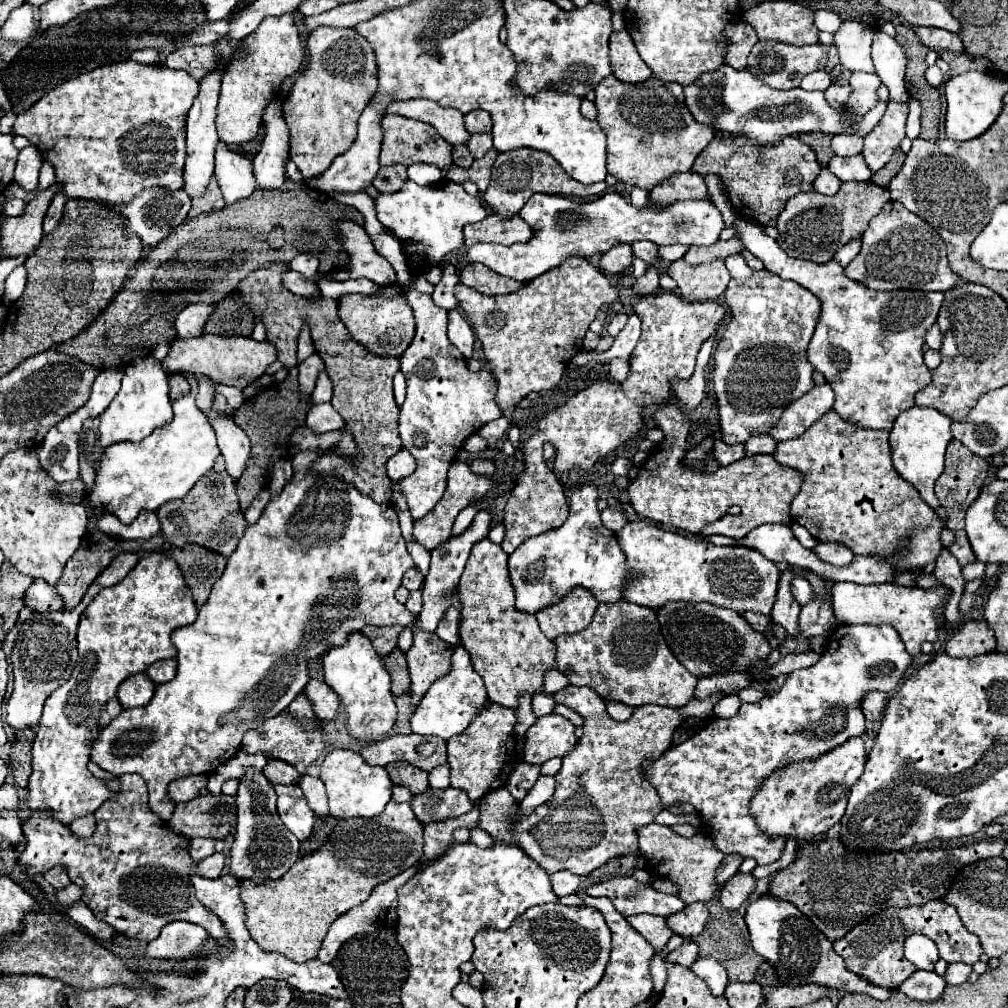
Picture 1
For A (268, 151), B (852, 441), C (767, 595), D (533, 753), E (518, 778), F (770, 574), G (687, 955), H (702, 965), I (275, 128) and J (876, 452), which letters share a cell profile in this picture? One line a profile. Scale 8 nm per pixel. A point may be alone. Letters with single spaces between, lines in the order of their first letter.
A I
B J
C F
D
E
G
H

